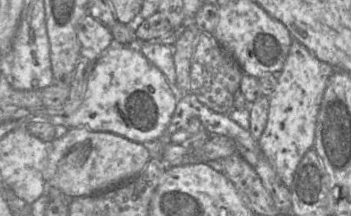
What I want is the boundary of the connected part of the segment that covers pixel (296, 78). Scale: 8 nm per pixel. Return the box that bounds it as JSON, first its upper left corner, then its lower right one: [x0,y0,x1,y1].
[258,40,335,187]

